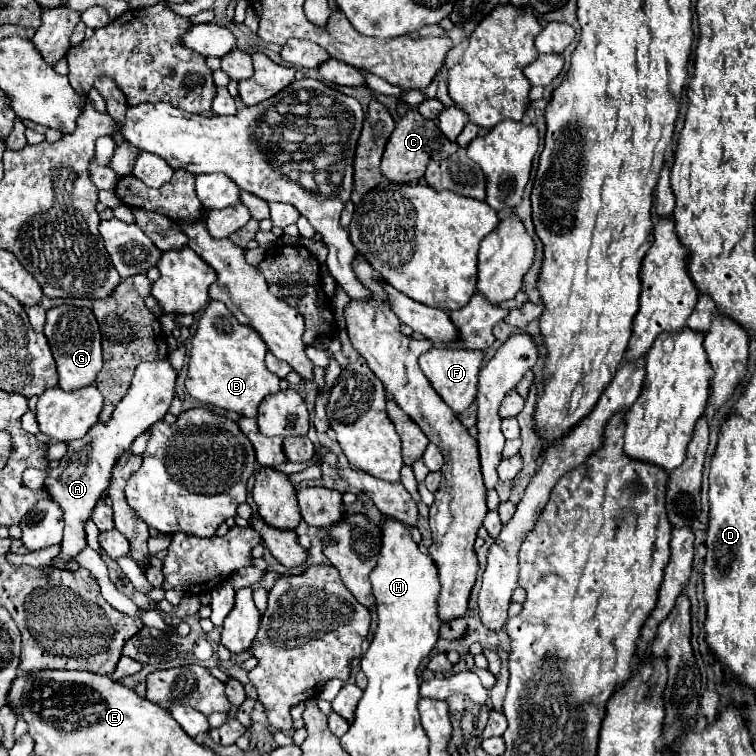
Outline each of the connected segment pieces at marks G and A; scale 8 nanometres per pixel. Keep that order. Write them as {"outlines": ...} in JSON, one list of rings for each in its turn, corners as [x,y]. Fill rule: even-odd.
{"outlines":[[[[78,306],[50,308],[46,312],[44,336],[48,338],[50,350],[54,354],[62,390],[72,392],[72,390],[84,388],[96,380],[98,372],[102,370],[102,346],[100,346],[98,322],[90,308],[78,308]]],[[[156,360],[156,362],[142,362],[136,366],[134,378],[130,382],[130,390],[126,396],[116,404],[112,416],[108,422],[96,422],[86,436],[68,442],[68,452],[60,460],[58,468],[50,470],[46,476],[46,490],[48,494],[62,506],[64,510],[64,538],[62,538],[62,550],[58,556],[58,562],[54,562],[56,568],[64,570],[68,568],[68,560],[74,558],[82,548],[86,546],[86,534],[84,534],[84,522],[90,518],[94,506],[98,504],[102,492],[108,488],[110,474],[120,458],[132,442],[144,434],[152,424],[164,418],[164,414],[170,408],[172,396],[174,396],[174,382],[176,382],[176,370],[170,366],[168,360]]]]}

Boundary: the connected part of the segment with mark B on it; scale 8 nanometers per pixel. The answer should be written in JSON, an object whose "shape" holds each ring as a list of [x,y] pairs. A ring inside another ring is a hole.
{"shape":[[[210,300],[204,308],[202,318],[198,320],[196,334],[192,336],[190,364],[186,390],[192,398],[220,406],[224,410],[234,410],[240,416],[256,418],[260,402],[280,390],[280,380],[276,374],[266,370],[264,356],[268,348],[258,336],[258,332],[250,326],[242,326],[226,304],[218,300]]]}

